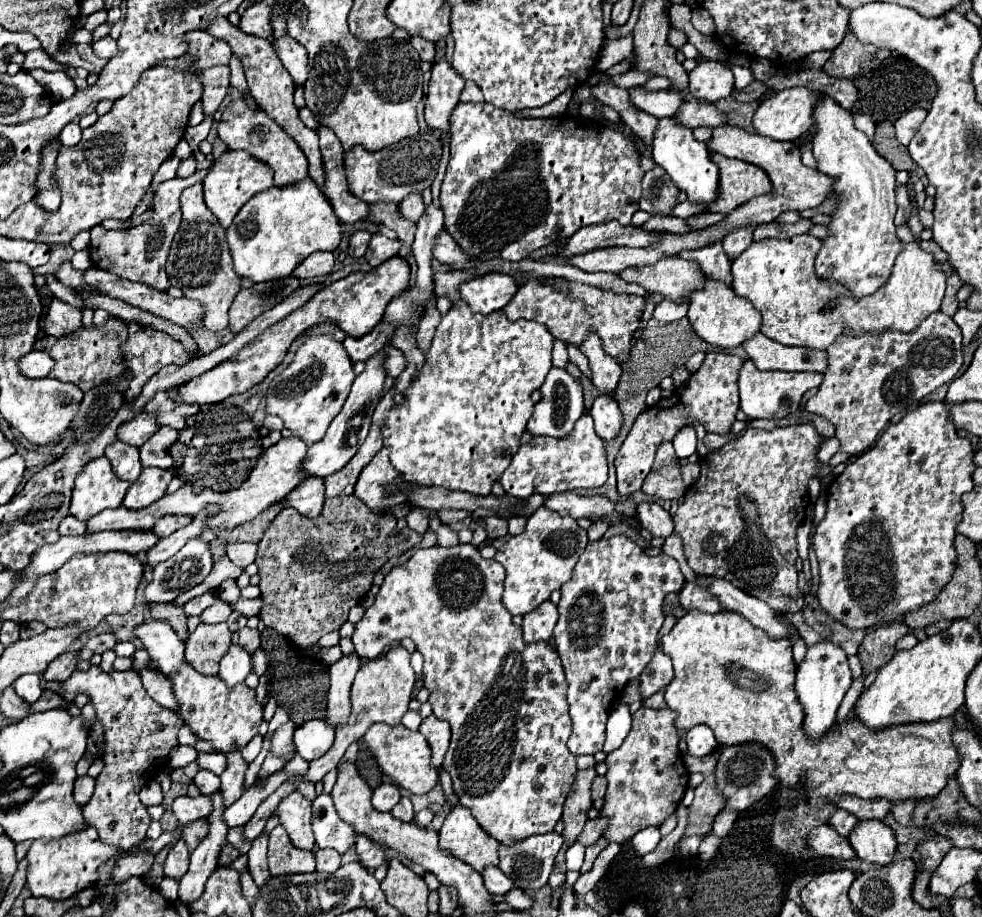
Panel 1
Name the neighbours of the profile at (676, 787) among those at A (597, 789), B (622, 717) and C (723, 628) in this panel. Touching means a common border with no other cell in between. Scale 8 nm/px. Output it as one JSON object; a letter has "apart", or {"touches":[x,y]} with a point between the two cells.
{"A":{"touches":[606,786]},"B":{"touches":[624,738]},"C":{"touches":[676,718]}}

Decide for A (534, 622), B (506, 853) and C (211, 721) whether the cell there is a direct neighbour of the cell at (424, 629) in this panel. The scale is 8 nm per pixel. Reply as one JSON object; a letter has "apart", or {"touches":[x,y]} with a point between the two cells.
{"A":{"touches":[530,642]},"B":{"touches":[525,838]},"C":"apart"}

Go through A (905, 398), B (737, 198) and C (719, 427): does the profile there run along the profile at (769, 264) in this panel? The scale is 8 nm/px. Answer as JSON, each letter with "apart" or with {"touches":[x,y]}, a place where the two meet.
{"A":{"touches":[882,332]},"B":"apart","C":"apart"}

